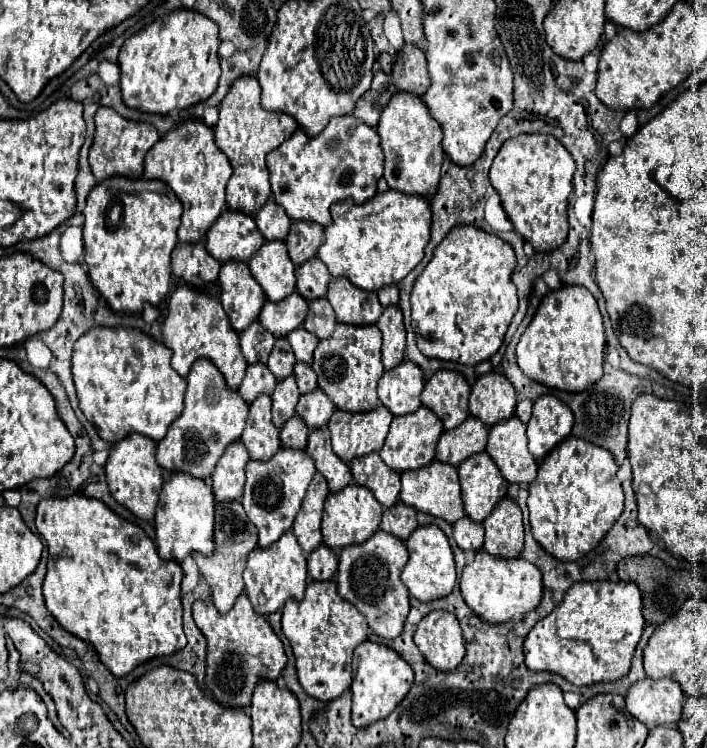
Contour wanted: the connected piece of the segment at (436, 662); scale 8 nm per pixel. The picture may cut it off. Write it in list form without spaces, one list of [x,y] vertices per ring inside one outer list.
[[[448,611],[428,613],[416,627],[414,643],[424,659],[440,671],[456,669],[466,655],[460,623]]]

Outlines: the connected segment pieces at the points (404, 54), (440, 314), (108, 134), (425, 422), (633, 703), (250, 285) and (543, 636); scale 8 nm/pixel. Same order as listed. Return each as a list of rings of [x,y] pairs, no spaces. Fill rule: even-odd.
[[[404,45],[392,69],[392,83],[398,91],[422,97],[430,87],[426,55],[416,45]]]
[[[454,227],[434,249],[432,261],[418,275],[410,301],[412,321],[424,341],[418,349],[426,357],[476,365],[488,361],[502,345],[506,329],[518,311],[512,271],[516,255],[500,237],[478,227]]]
[[[100,107],[96,113],[96,135],[94,143],[90,147],[90,167],[92,173],[98,181],[108,179],[108,177],[128,177],[128,179],[138,179],[144,171],[144,155],[146,151],[160,139],[156,127],[148,123],[136,123],[120,117],[114,109],[110,107]]]
[[[420,407],[418,411],[410,413],[410,415],[402,415],[402,417],[394,417],[392,425],[390,425],[390,433],[386,437],[384,447],[380,449],[380,457],[384,459],[384,463],[402,473],[406,469],[420,469],[426,467],[428,463],[434,461],[436,455],[436,443],[442,435],[442,423],[440,419],[428,409],[428,407]]]
[[[642,679],[628,689],[626,711],[648,729],[656,725],[676,725],[682,715],[684,693],[672,679]]]
[[[226,261],[220,269],[220,303],[230,317],[230,323],[236,331],[244,331],[250,327],[266,303],[266,295],[262,287],[252,277],[246,263]]]
[[[580,581],[572,585],[562,603],[528,633],[524,641],[524,663],[530,671],[550,671],[578,687],[616,681],[630,671],[642,631],[642,595],[634,583]]]

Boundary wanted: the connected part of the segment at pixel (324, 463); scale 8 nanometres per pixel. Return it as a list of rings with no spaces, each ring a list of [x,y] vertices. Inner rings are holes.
[[[326,427],[310,431],[306,453],[314,459],[316,469],[324,475],[332,493],[336,493],[336,491],[340,491],[352,483],[350,467],[342,459],[338,459],[336,453],[332,451],[330,431]]]

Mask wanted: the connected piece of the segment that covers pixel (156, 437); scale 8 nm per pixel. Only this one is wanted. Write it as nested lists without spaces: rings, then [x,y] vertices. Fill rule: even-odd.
[[[94,327],[76,341],[72,375],[78,393],[78,407],[82,409],[86,419],[94,423],[100,439],[108,443],[118,443],[130,433],[142,433],[152,441],[160,441],[166,435],[170,423],[182,413],[186,391],[186,379],[172,369],[170,359],[172,351],[164,343],[158,343],[156,339],[144,335],[138,329]]]

